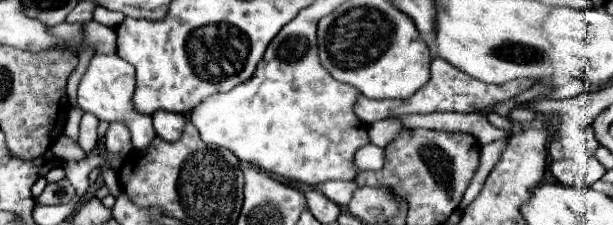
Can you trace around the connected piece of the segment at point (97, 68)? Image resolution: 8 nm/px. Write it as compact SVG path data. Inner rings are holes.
M94 54L80 84L78 84L78 106L84 112L98 116L98 120L104 120L104 122L122 120L122 122L126 122L130 132L132 132L134 148L142 150L152 142L156 132L152 128L152 118L142 116L134 110L132 92L134 92L134 68L132 68L132 64L122 60L118 54Z

